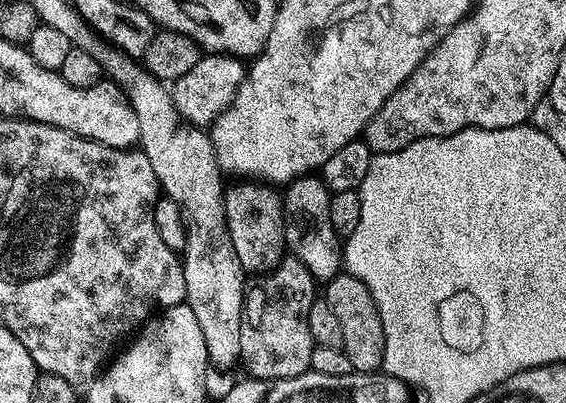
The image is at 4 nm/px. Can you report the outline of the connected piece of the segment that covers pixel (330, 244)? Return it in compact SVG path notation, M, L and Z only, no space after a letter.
M316 174L300 175L283 191L285 246L294 259L303 261L313 278L328 281L343 271L343 240L331 225L331 192Z

